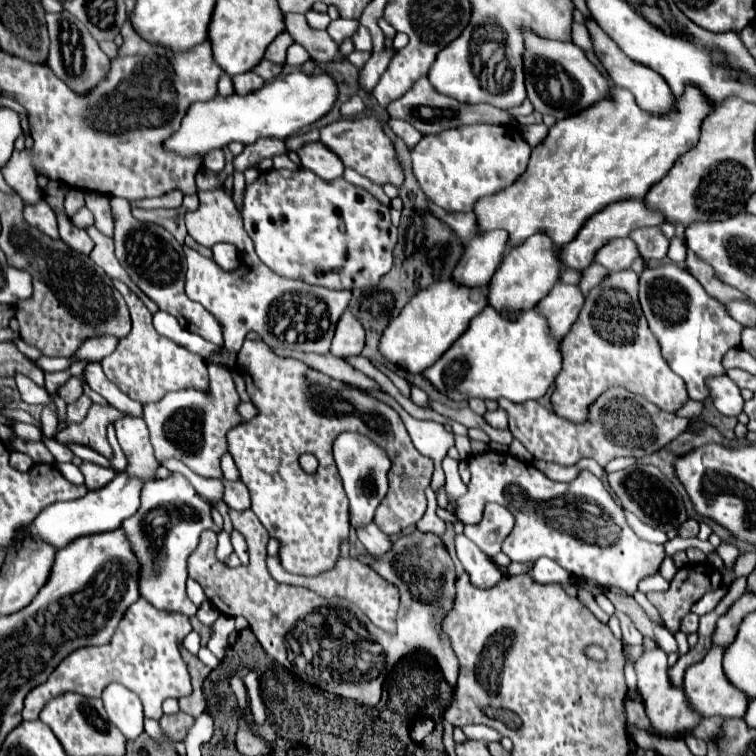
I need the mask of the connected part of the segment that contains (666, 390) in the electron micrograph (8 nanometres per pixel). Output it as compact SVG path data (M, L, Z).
M632 270L612 272L588 292L578 320L562 338L562 354L564 362L552 404L556 414L572 422L586 420L586 406L610 386L626 386L666 412L676 412L688 400L682 378L666 366L666 360L658 352L658 342L654 342L654 334L646 326L646 318L638 306L638 274Z

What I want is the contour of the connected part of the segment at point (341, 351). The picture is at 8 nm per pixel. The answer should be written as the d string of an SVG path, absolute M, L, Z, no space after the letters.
M346 310L336 326L336 334L332 340L332 354L342 358L342 356L352 356L352 354L360 354L366 342L366 332L362 328L362 324L356 320L356 316Z

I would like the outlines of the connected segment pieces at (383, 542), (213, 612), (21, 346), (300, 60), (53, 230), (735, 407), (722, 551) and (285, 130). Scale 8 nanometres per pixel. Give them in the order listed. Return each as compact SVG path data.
M370 522L362 528L356 528L356 536L366 546L366 550L374 556L382 556L384 550L390 550L390 546L392 546L390 538L386 534L382 534L374 522Z
M206 600L200 608L198 608L198 614L196 614L198 618L200 618L200 622L202 624L206 624L206 626L212 626L214 622L216 622L216 618L220 616L220 612Z
M16 339L12 341L18 350L23 353L26 357L32 359L32 360L37 360L40 358L43 354L38 350L38 348L34 346L30 346L26 344L23 340L21 339Z
M292 44L290 50L287 50L286 64L297 67L304 64L309 58L308 52L300 44Z
M40 200L38 204L34 206L26 206L24 208L24 218L30 226L38 228L40 232L44 232L46 236L50 238L60 238L58 236L58 226L56 226L56 218L54 218L54 212L50 210L50 206Z
M728 376L724 378L710 378L710 396L714 400L714 406L724 416L738 416L744 406L744 398L740 396L738 386L730 382Z
M721 542L717 548L717 553L726 567L731 567L739 555L738 549L726 542Z
M292 72L288 76L280 76L276 80L266 82L258 92L230 98L216 96L210 102L194 102L188 114L182 120L182 126L176 134L166 140L166 148L178 150L182 156L192 154L208 154L210 150L218 150L228 146L230 142L250 144L258 138L274 136L286 138L302 130L304 126L314 124L324 114L328 114L338 98L338 86L328 74L304 74Z

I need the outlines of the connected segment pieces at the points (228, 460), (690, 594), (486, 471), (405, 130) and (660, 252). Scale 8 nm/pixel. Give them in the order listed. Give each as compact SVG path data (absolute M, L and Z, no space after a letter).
M226 453L221 458L221 469L223 472L223 476L239 476L239 471L236 467L236 464L229 453Z
M684 566L684 568L678 570L678 574L674 576L674 580L670 582L670 590L666 590L666 592L648 592L648 600L650 600L652 606L658 610L660 618L664 620L666 628L672 630L672 634L678 632L680 620L690 612L692 604L698 602L706 592L716 590L716 588L722 584L722 578L706 578L704 572L700 574L700 578L688 578L688 574L690 574L690 566Z
M492 450L470 456L468 468L472 474L468 492L454 500L454 514L458 520L482 520L488 502L506 506L516 520L514 530L502 545L511 561L514 562L514 550L520 550L520 562L524 564L546 556L578 578L592 578L600 586L620 586L628 594L638 590L642 578L658 572L664 560L664 546L638 538L628 526L624 510L616 506L604 484L588 470L568 484L554 482L532 464Z
M390 120L390 128L410 146L414 148L420 140L422 140L422 134L418 130L414 130L414 126L410 126L408 122L402 122L402 120Z
M658 226L654 228L638 228L630 232L630 238L636 242L638 252L644 260L664 260L668 252L668 238L660 232Z

